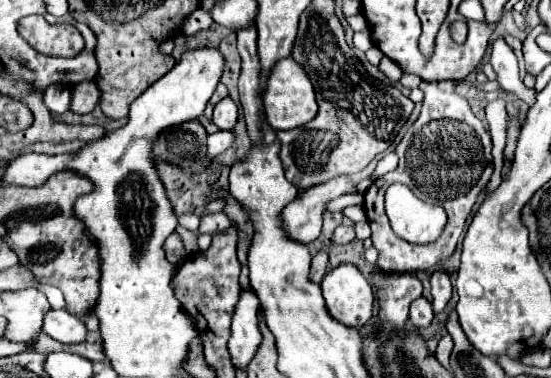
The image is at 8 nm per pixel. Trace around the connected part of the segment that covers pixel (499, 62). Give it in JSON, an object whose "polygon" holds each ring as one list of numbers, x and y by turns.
{"polygon":[[497,39,493,43,493,51,491,51,491,65,497,73,497,81,501,83,501,87,505,91,515,93,521,101,525,101,529,107,535,103,535,89,529,89,523,85,523,79,519,77,519,67,517,67,517,57,513,53,513,49,503,41]]}

